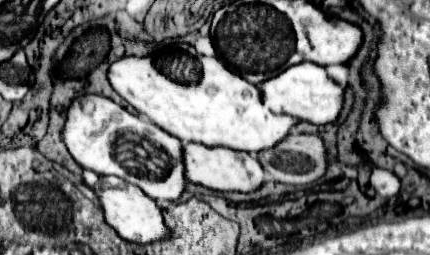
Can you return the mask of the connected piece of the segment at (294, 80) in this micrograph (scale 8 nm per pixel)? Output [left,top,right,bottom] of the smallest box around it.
[262,62,346,124]

